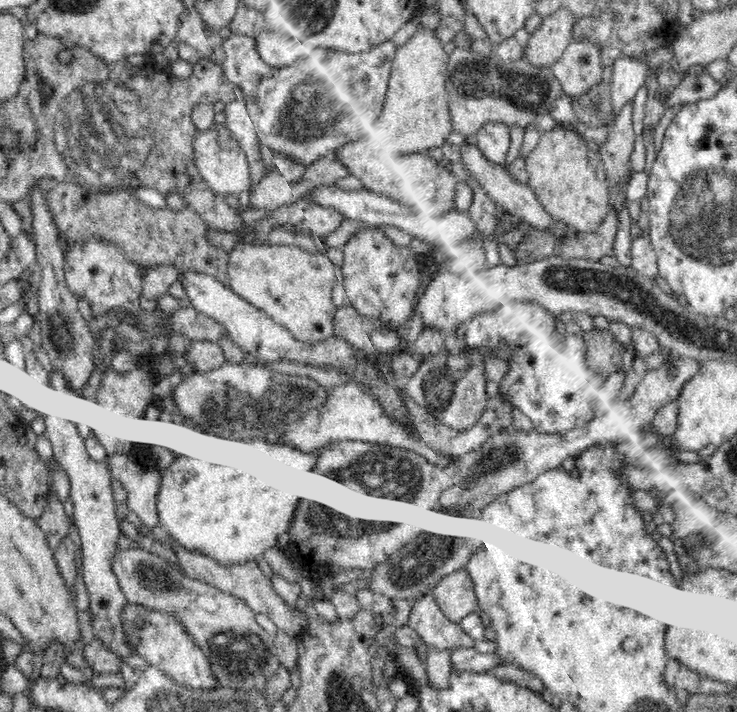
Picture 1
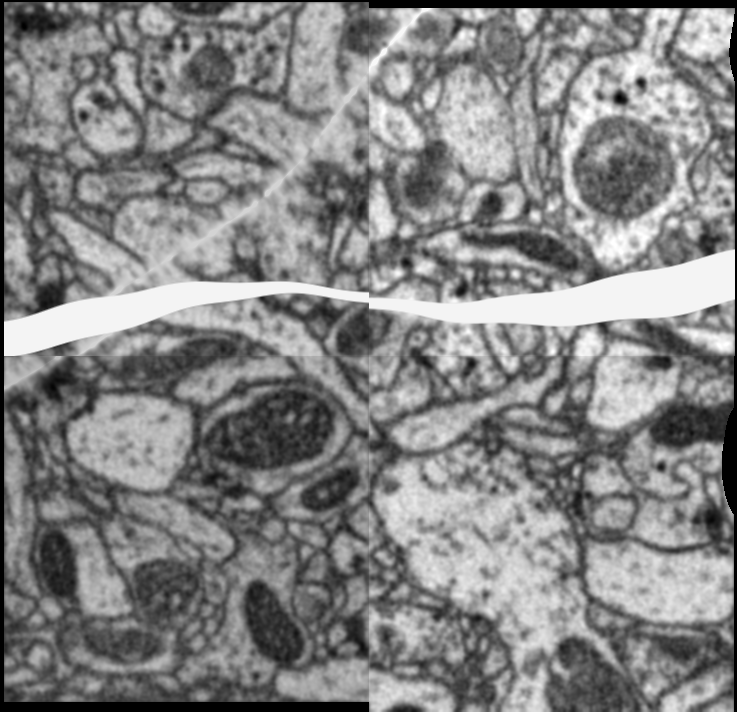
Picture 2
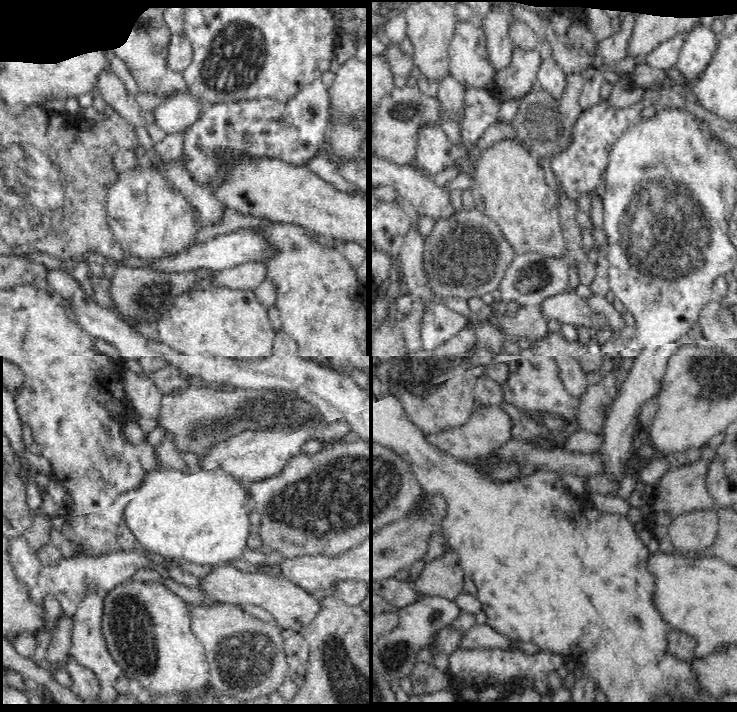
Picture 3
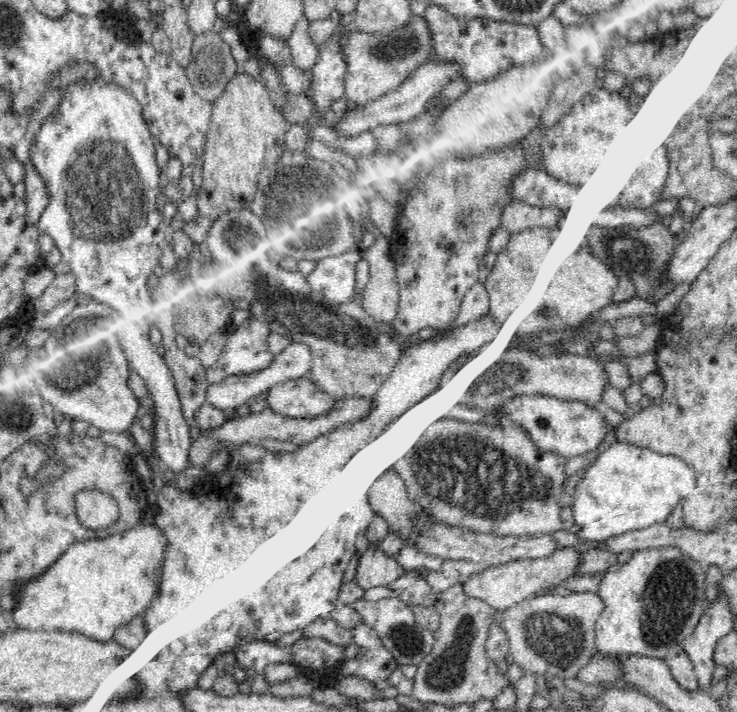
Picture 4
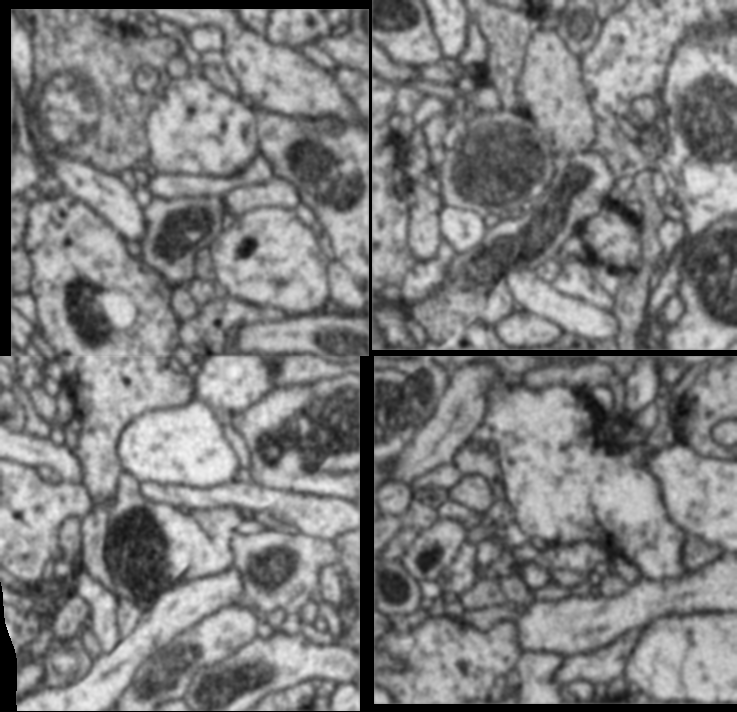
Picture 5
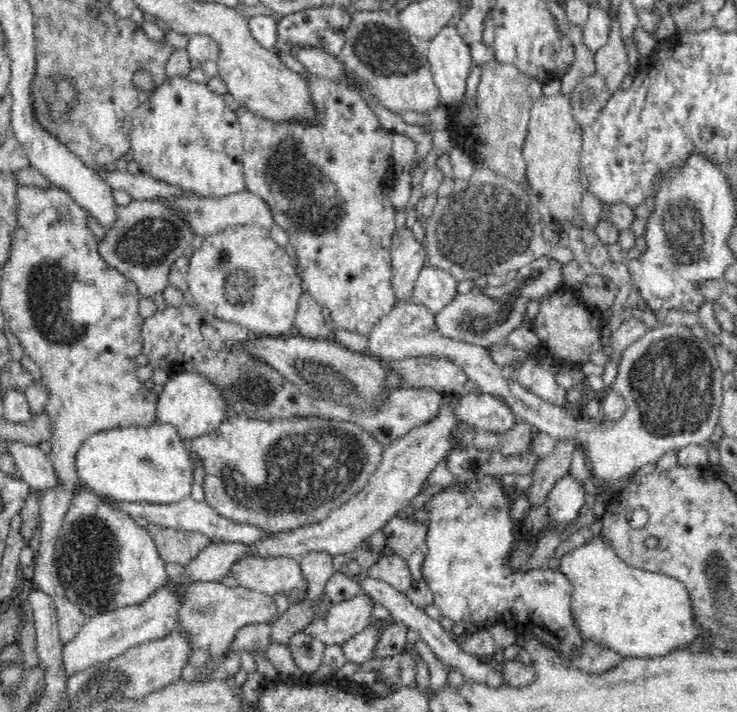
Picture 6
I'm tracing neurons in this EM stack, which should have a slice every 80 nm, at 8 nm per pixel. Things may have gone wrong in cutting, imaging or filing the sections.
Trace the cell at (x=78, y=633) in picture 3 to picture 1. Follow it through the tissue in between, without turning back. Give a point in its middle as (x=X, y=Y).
(x=95, y=508)

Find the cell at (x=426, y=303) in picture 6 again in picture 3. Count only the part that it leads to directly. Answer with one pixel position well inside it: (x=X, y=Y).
(x=438, y=325)

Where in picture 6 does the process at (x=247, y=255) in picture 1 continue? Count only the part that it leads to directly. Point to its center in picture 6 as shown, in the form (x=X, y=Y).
(x=242, y=276)

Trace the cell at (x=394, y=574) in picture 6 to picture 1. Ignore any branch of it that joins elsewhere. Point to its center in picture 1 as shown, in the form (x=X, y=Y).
(x=454, y=595)

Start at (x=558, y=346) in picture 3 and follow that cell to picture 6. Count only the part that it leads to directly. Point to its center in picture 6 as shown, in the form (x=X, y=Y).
(x=571, y=330)

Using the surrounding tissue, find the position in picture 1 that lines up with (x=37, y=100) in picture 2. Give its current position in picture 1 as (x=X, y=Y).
(x=159, y=143)

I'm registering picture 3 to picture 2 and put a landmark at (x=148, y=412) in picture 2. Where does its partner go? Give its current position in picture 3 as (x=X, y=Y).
(x=214, y=481)

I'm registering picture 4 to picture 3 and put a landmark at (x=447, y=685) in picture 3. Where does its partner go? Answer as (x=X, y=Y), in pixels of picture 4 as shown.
(x=357, y=672)

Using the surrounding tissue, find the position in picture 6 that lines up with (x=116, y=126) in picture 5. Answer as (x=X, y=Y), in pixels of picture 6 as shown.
(x=105, y=121)

